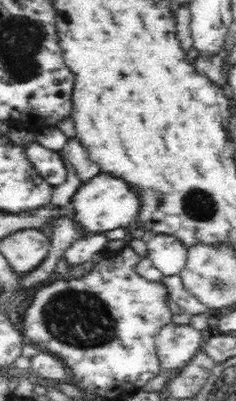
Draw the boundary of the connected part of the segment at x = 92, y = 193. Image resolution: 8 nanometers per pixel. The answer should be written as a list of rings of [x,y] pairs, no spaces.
[[[99,173],[87,183],[80,185],[68,200],[73,204],[73,219],[85,229],[85,233],[105,233],[117,228],[129,228],[140,214],[142,200],[140,192],[124,178],[109,173]]]

